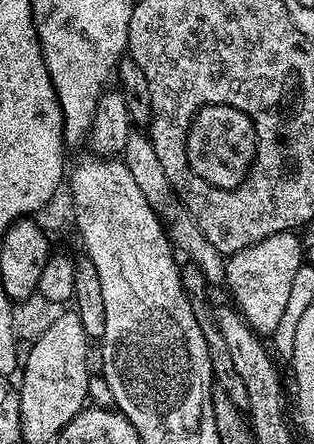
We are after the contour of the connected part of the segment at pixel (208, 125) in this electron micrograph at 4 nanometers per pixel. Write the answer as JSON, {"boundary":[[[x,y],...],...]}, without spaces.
{"boundary":[[[206,104],[190,123],[185,153],[189,168],[197,177],[218,189],[235,189],[250,171],[259,144],[254,123],[246,114],[227,104]]]}

